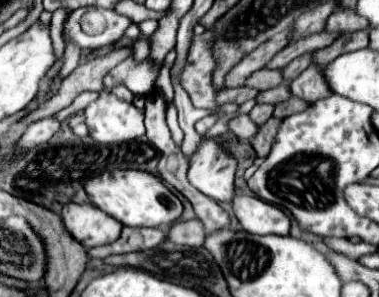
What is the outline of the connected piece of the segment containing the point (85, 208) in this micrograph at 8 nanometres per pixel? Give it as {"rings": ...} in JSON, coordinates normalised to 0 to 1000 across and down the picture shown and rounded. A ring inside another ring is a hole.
{"rings":[[[179,684],[164,704],[164,751],[179,785],[227,838],[285,825],[317,798],[322,751],[280,724],[243,684]]]}

